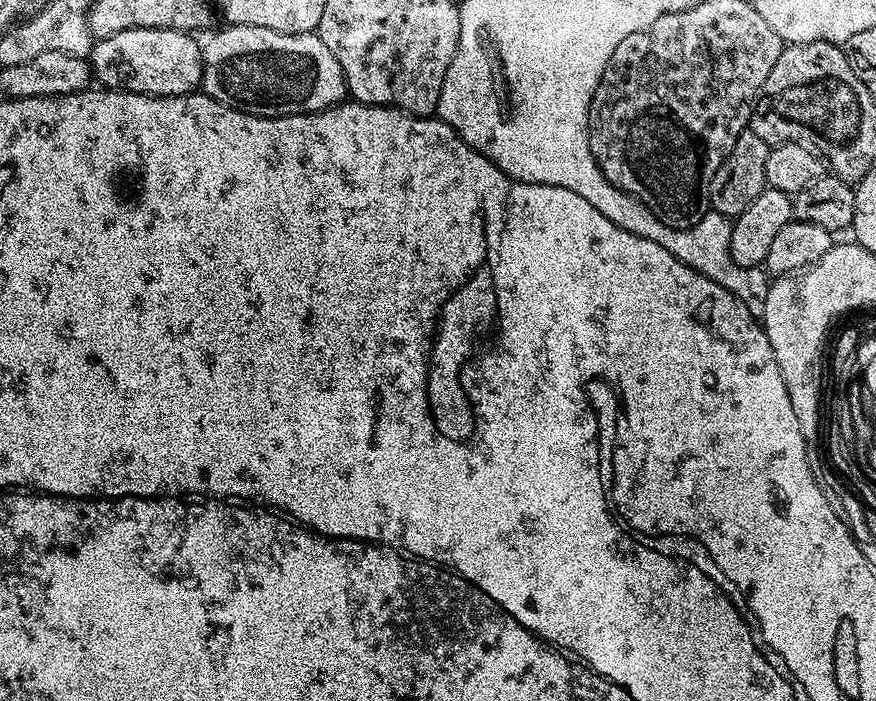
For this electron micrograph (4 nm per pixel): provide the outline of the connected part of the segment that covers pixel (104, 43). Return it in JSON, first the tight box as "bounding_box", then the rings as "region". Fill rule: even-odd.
{"bounding_box":[90,28,202,96],"region":[[[173,28],[122,30],[122,34],[110,34],[110,38],[93,43],[90,63],[95,83],[105,89],[133,92],[139,96],[187,96],[200,88],[202,44],[195,35]]]}

